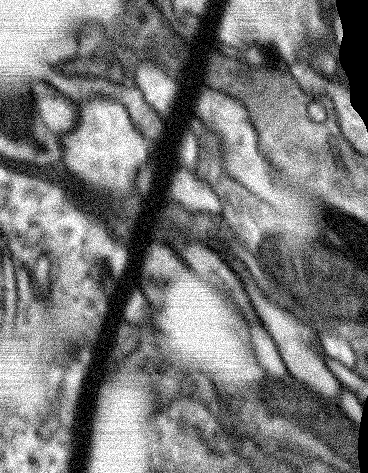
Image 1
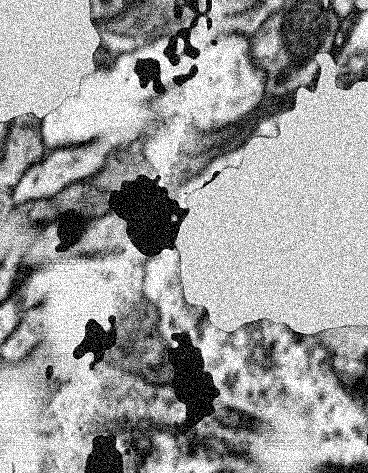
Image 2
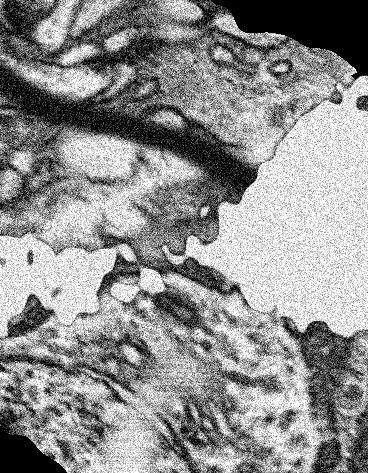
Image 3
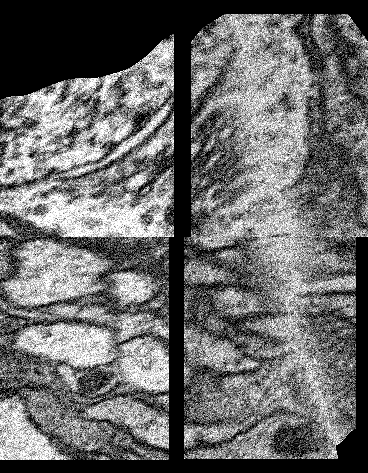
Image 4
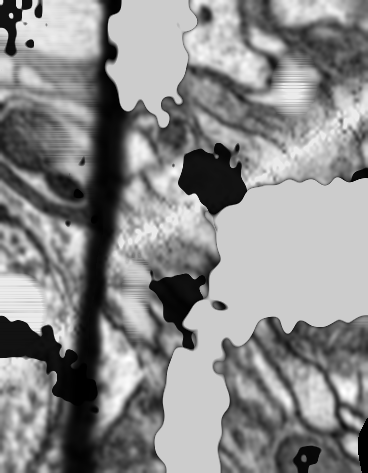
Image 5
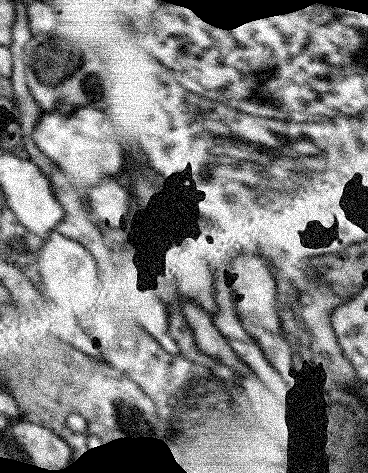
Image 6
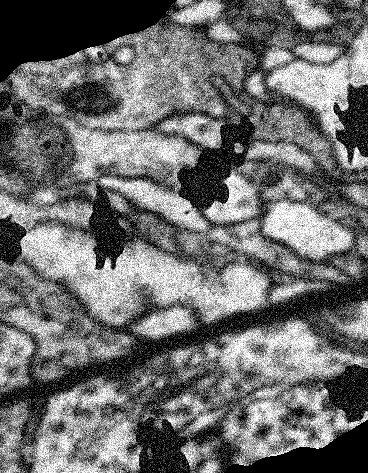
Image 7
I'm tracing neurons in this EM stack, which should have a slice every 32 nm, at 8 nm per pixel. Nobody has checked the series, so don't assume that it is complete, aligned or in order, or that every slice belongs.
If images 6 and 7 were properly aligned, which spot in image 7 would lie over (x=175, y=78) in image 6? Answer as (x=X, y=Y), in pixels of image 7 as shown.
(x=279, y=384)

